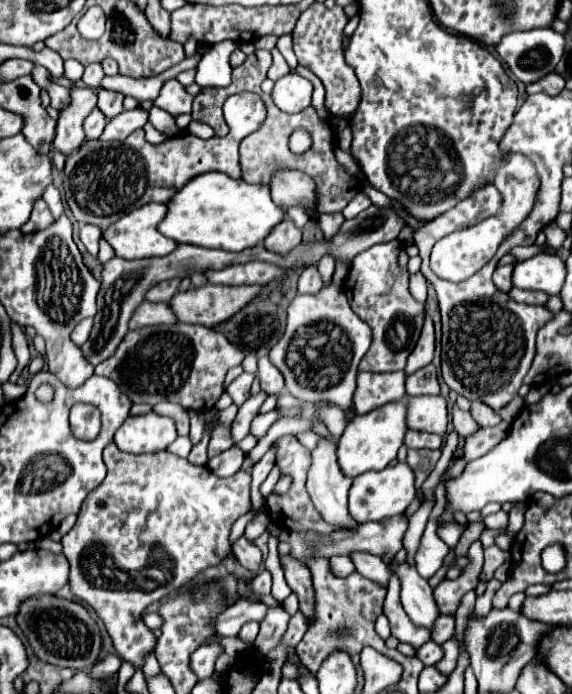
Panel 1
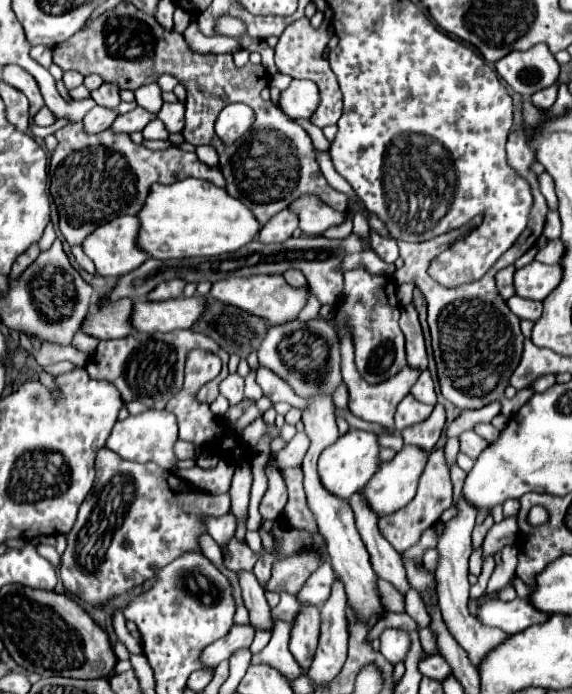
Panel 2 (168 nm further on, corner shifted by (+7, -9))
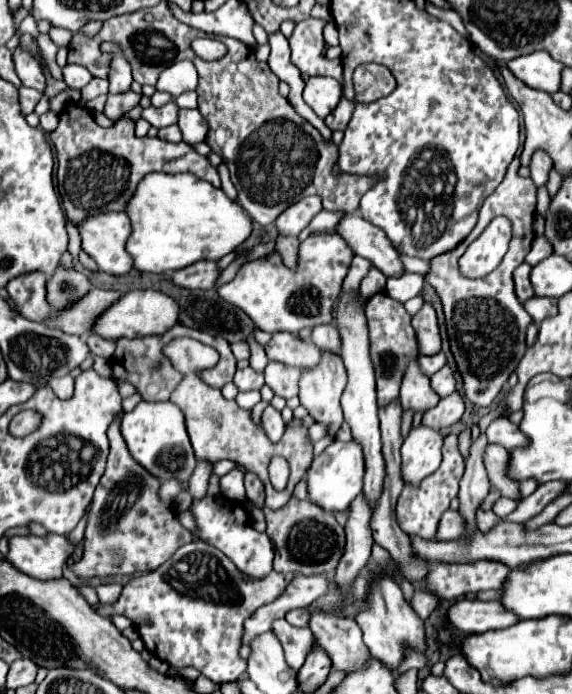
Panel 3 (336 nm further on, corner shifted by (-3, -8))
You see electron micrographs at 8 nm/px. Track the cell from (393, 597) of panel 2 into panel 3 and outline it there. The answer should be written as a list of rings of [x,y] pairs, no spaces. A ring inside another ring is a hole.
[[[415,590],[413,598],[411,598],[411,608],[415,610],[415,614],[417,614],[421,620],[425,620],[425,618],[435,610],[435,606],[437,606],[437,600],[435,600],[435,598],[431,598],[431,596],[425,594],[425,592]]]

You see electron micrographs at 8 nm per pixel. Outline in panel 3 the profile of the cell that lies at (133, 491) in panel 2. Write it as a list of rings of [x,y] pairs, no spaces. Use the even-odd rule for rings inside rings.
[[[119,418],[109,426],[107,436],[111,442],[111,454],[91,502],[83,540],[83,558],[71,564],[71,570],[83,580],[95,576],[153,572],[169,560],[179,546],[193,542],[193,534],[177,520],[173,504],[159,498],[159,478],[147,474],[147,470],[131,458],[119,432]]]

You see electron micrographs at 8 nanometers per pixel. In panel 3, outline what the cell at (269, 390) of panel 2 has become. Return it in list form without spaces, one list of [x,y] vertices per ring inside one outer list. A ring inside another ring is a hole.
[[[269,362],[265,368],[265,384],[281,398],[293,398],[299,394],[299,378],[301,370],[281,362]]]

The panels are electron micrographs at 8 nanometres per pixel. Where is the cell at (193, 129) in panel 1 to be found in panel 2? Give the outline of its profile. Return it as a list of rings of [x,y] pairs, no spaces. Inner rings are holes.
[[[197,147],[197,157],[201,163],[217,167],[217,151],[213,151],[213,147]]]

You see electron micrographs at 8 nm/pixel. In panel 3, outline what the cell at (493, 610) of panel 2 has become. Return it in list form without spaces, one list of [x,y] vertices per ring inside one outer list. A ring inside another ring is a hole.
[[[461,600],[455,602],[449,610],[449,624],[453,624],[455,630],[463,630],[467,634],[509,628],[517,620],[519,618],[499,602]]]

